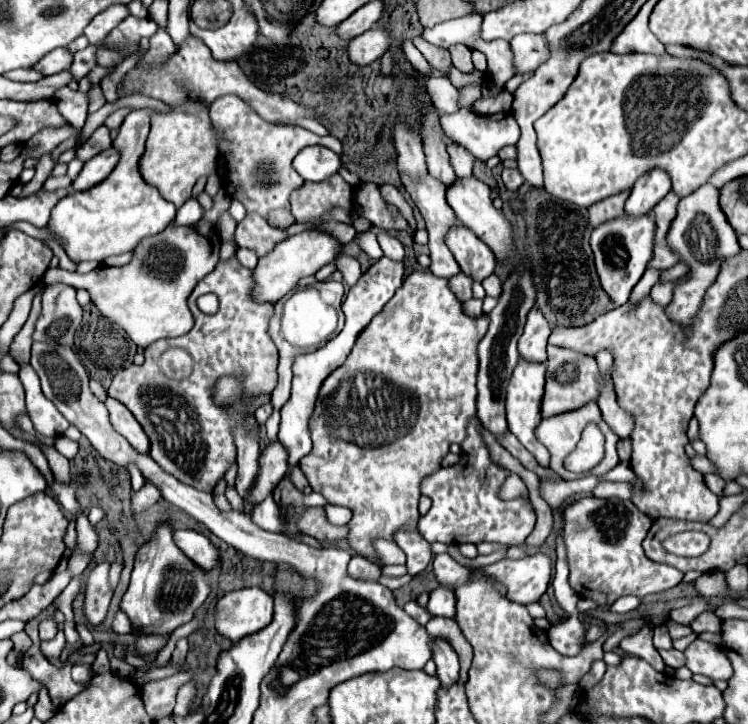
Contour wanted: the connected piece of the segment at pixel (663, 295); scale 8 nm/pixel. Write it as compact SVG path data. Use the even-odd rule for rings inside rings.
M676 283L654 285L652 291L650 291L650 299L652 299L656 305L660 305L660 307L668 305L668 303L670 303L670 297L672 297L672 289L674 289L674 285L676 285Z

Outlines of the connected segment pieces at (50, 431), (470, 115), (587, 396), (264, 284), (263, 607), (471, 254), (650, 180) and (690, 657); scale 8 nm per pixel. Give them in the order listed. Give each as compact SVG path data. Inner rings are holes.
M26 363L26 365L20 365L18 377L24 383L26 409L28 409L28 415L32 419L32 423L34 423L34 429L47 437L63 435L64 431L70 427L70 423L54 407L54 403L44 397L36 371Z
M460 109L454 115L442 115L440 123L442 123L442 129L444 129L446 137L450 137L454 143L460 143L462 147L466 147L478 159L490 159L504 145L516 145L516 141L520 139L520 127L514 121L512 113L478 115L478 113L470 111L470 109Z
M548 345L548 363L546 363L546 393L542 399L542 415L552 417L566 411L574 411L590 401L598 399L600 391L600 371L594 357L570 351L566 347Z
M302 231L298 235L292 235L278 243L274 251L270 251L266 257L262 257L254 269L254 279L256 279L256 291L254 297L258 301L268 301L274 303L280 297L284 297L288 291L292 291L302 277L314 275L318 269L322 269L328 263L336 261L336 255L342 251L342 243L324 233L324 231Z
M244 587L216 603L216 629L234 643L272 623L274 599L260 587Z
M458 225L448 231L446 245L454 253L462 273L470 275L474 281L482 283L488 275L494 273L496 269L494 253L464 225Z
M654 167L650 173L642 175L626 201L626 213L628 215L644 215L648 213L668 191L670 191L670 175L666 175L664 169Z
M695 639L684 651L686 667L692 673L702 673L710 679L728 679L732 675L732 665L718 645Z

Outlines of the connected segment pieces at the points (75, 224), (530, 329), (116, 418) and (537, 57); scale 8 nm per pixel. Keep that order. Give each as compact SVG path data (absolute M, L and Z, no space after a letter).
M138 109L126 115L118 129L118 137L114 139L114 147L120 149L122 157L116 169L102 183L62 197L52 209L48 227L64 241L64 251L72 261L102 263L106 257L132 251L144 237L158 235L174 221L176 207L166 201L156 187L142 179L138 167L142 151L146 149L150 113L150 109Z
M538 309L528 313L528 323L518 341L518 353L528 363L546 363L546 341L550 337L550 325Z
M108 397L106 401L106 407L110 411L110 421L114 425L114 429L124 437L128 439L128 443L142 455L150 455L150 441L146 439L146 433L142 431L140 423L130 415L128 407L124 407L122 403L118 403L116 399Z
M530 33L516 35L510 41L510 45L514 53L514 69L520 75L534 71L548 57L544 35L530 35Z

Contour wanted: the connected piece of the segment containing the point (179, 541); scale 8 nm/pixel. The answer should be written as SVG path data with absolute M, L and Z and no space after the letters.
M178 529L174 531L174 543L200 567L212 569L218 563L218 549L202 535L190 529Z

